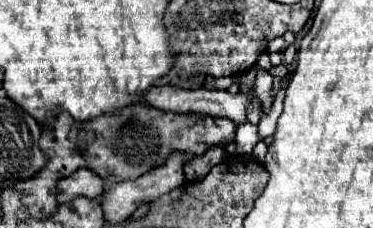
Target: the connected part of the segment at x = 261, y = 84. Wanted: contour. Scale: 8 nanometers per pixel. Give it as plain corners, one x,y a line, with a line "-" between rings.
257,67
257,77
255,77
255,95
269,95
269,87
273,83
273,77
269,71
263,67

